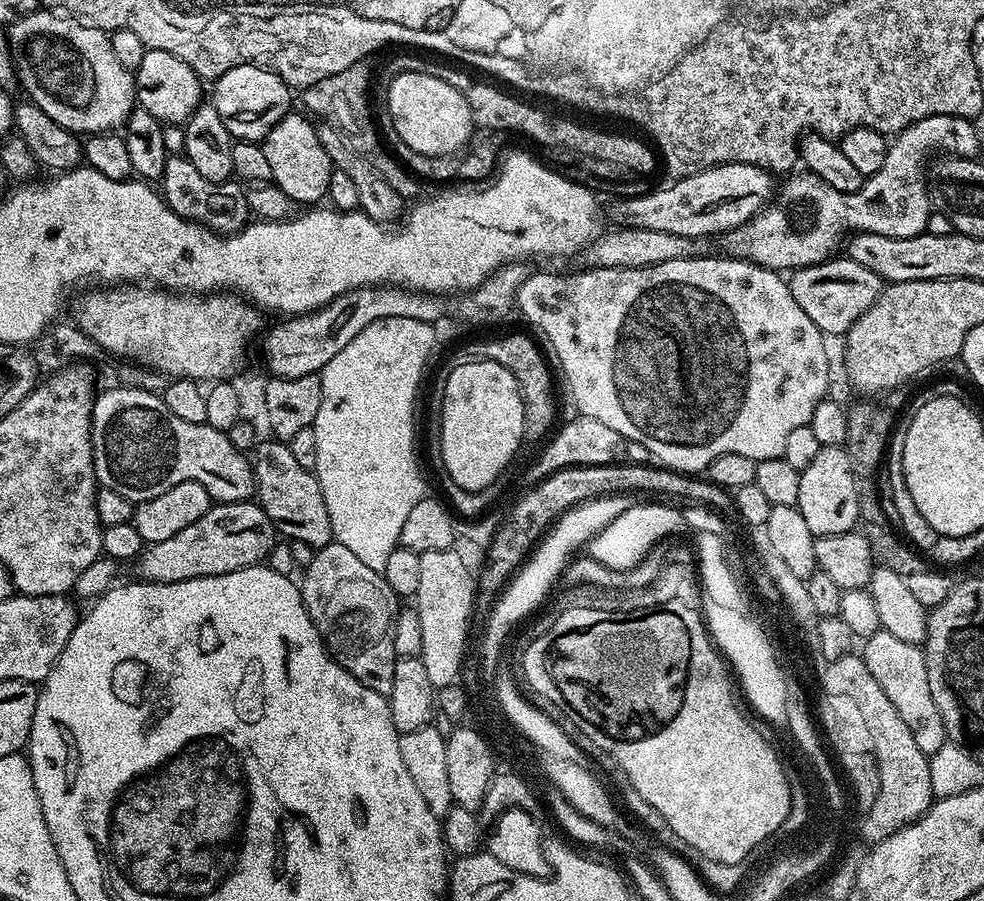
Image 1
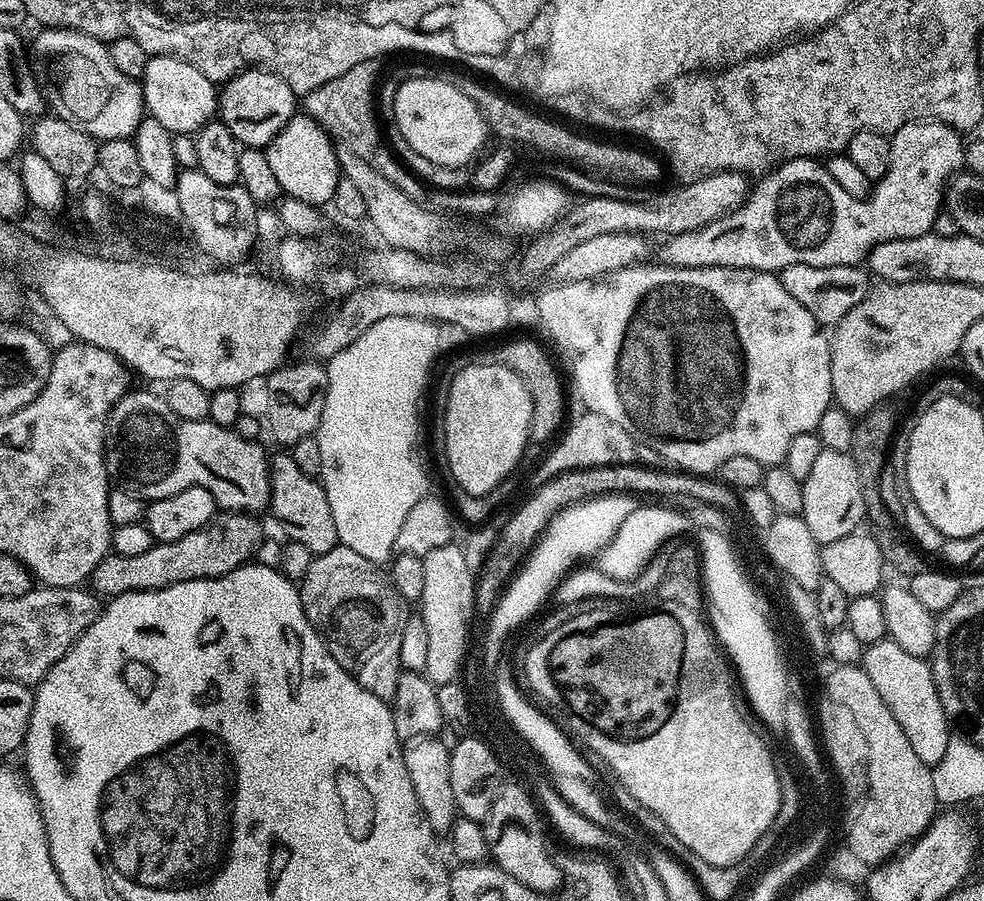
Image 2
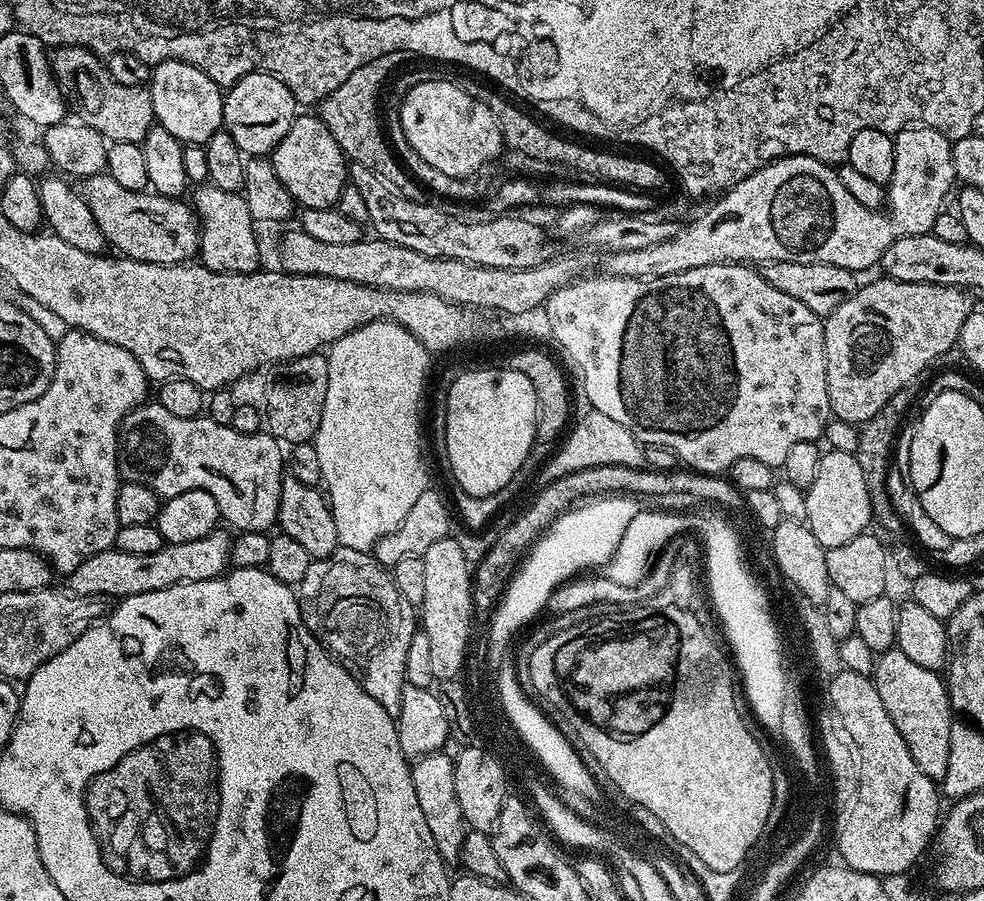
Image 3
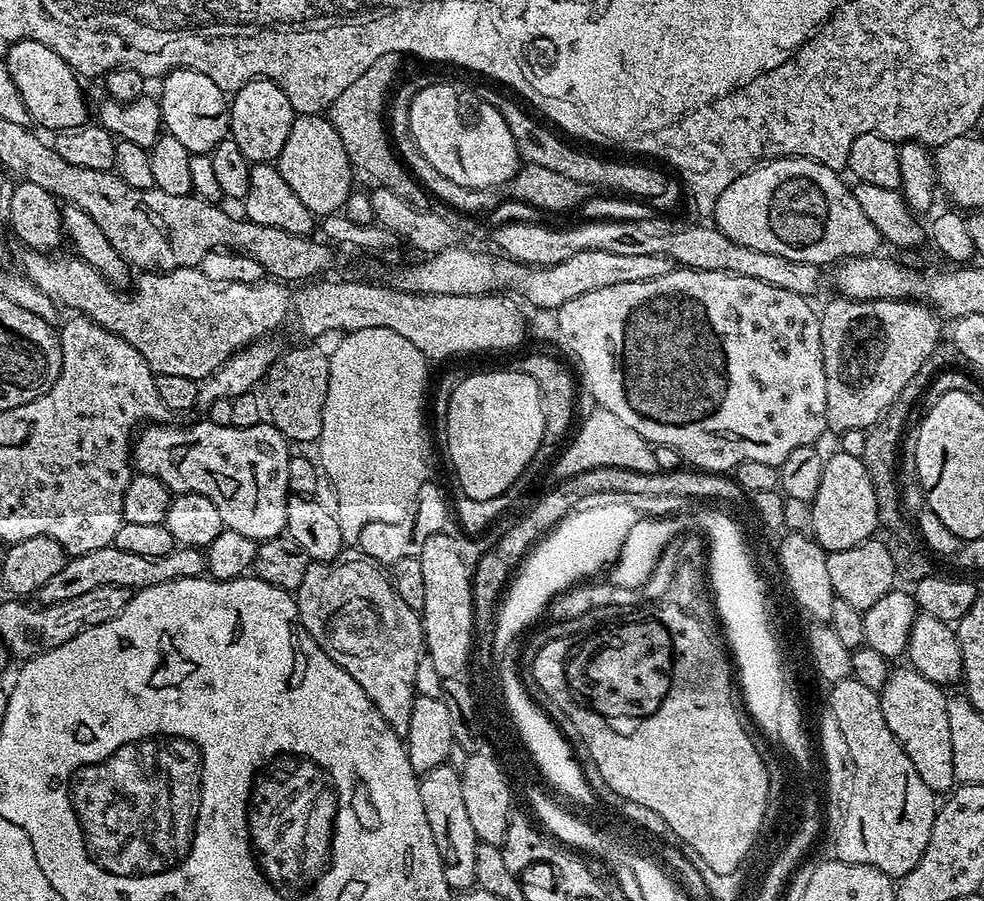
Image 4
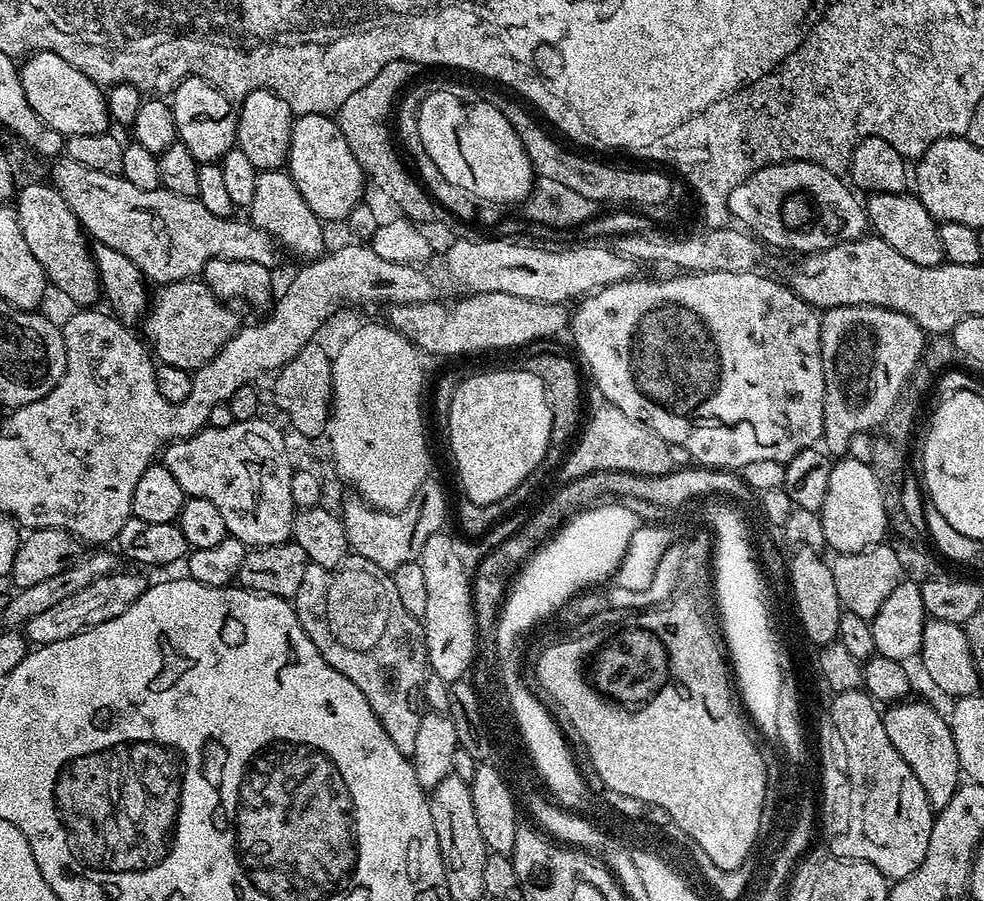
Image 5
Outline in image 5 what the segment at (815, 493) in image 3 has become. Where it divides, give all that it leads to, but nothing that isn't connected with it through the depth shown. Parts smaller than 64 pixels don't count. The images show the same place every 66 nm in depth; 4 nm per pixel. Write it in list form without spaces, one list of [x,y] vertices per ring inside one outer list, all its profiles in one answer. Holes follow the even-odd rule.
[[[840,458],[833,463],[830,482],[826,486],[826,502],[822,502],[818,515],[822,522],[824,544],[832,547],[831,551],[836,554],[872,548],[890,532],[879,478],[871,464],[851,458]]]

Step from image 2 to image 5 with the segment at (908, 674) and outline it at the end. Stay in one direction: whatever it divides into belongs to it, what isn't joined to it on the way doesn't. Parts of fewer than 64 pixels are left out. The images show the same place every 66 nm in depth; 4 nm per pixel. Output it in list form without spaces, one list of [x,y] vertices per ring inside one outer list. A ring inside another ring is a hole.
[[[912,699],[893,703],[883,709],[886,734],[890,737],[890,742],[894,742],[894,750],[902,754],[902,762],[906,762],[910,770],[914,770],[914,778],[918,778],[922,790],[926,790],[926,798],[932,803],[933,809],[939,810],[950,802],[962,783],[952,725],[946,719],[945,713],[943,716],[938,709]]]

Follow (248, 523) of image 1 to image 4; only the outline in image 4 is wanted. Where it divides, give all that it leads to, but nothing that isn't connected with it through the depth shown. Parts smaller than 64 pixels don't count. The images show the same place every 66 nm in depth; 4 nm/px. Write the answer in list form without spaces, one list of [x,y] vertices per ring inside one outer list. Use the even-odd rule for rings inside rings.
[[[109,546],[102,550],[90,550],[90,554],[71,557],[68,563],[62,566],[62,570],[58,570],[58,574],[49,578],[46,586],[34,593],[34,600],[40,606],[65,604],[70,602],[70,598],[82,598],[82,594],[90,594],[90,590],[98,590],[102,586],[122,586],[129,590],[139,590],[171,580],[204,576],[205,572],[206,556],[198,548],[177,546],[162,558],[142,558],[142,554],[129,554],[127,550]]]

